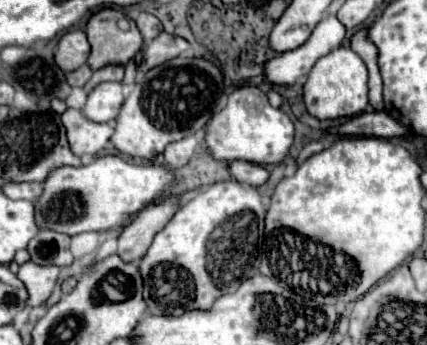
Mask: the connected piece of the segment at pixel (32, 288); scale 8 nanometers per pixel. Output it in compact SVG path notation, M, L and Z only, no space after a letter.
M32 261L20 265L18 277L20 277L20 281L24 281L24 285L28 289L28 307L38 307L38 305L46 303L46 299L50 297L54 285L56 285L58 271L60 269L54 265L42 267Z

